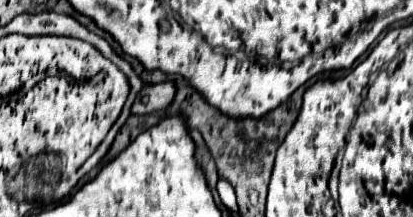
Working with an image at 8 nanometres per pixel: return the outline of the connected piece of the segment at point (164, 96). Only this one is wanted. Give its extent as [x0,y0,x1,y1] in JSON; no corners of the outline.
[132,83,174,115]

